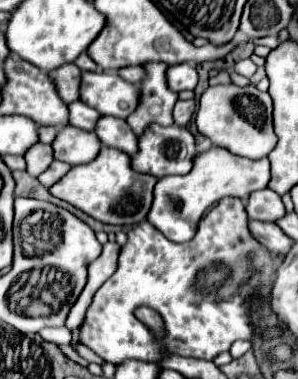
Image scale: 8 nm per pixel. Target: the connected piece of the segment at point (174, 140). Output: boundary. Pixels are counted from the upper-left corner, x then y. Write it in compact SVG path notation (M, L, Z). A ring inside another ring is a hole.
M149 126L149 130L139 138L139 152L131 158L131 166L137 172L163 178L169 174L187 174L193 168L193 158L197 156L195 138L187 128L181 126Z

